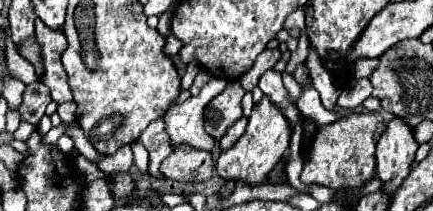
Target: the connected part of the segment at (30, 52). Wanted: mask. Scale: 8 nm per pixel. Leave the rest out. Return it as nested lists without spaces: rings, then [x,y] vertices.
[[[34,39],[34,41],[26,41],[26,45],[20,45],[18,53],[20,53],[22,57],[26,57],[30,63],[34,63],[36,75],[38,75],[38,79],[40,79],[40,77],[42,77],[42,63],[40,63],[40,49],[38,49],[36,39]]]

